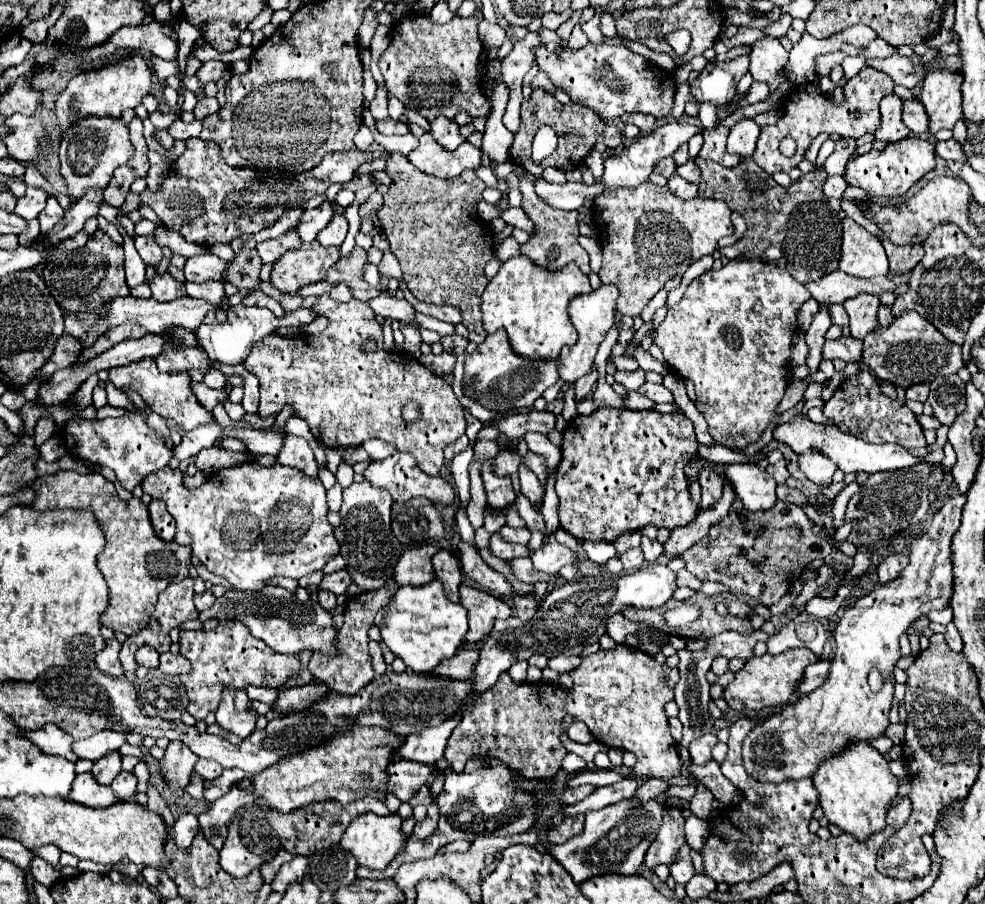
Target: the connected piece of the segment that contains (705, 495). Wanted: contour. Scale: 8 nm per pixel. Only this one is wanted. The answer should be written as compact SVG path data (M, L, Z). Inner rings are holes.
M704 468L698 476L698 482L702 486L702 500L700 506L708 508L712 506L720 496L722 496L722 488L724 488L724 480L710 468Z

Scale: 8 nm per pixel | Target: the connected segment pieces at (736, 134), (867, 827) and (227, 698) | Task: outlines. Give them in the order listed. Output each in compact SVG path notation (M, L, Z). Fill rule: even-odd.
M750 118L740 120L738 124L734 124L734 128L730 130L728 136L728 152L736 154L740 158L750 158L754 148L756 148L756 140L758 140L758 124Z
M868 742L848 746L838 756L824 760L814 776L820 806L830 824L864 842L868 836L886 828L886 812L898 796L898 778L890 772L884 756Z
M228 688L228 692L224 692L224 700L220 700L220 708L216 710L218 724L240 738L252 734L257 717L247 693L236 688Z

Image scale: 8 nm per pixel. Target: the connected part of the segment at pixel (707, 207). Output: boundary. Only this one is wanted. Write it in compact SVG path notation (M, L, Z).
M646 180L636 188L618 188L604 192L604 196L598 196L598 200L594 202L594 224L600 232L598 240L604 254L598 276L604 284L612 284L618 288L620 298L616 310L620 314L638 316L642 308L648 304L648 300L658 290L662 290L662 286L670 278L682 276L692 262L700 260L706 254L712 254L720 238L734 234L730 214L732 214L730 208L720 200L706 200L706 198L682 200L674 196L666 186L656 186L650 180Z

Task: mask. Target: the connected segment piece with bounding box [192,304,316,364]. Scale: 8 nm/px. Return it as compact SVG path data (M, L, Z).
M238 304L228 310L228 320L224 324L200 324L192 334L196 336L196 346L206 352L210 360L218 360L222 364L242 364L250 352L250 346L258 342L260 338L272 334L280 326L288 328L298 328L302 324L310 324L316 318L314 310L310 308L300 308L294 312L286 312L282 318L276 318L268 308L250 308L244 304Z

